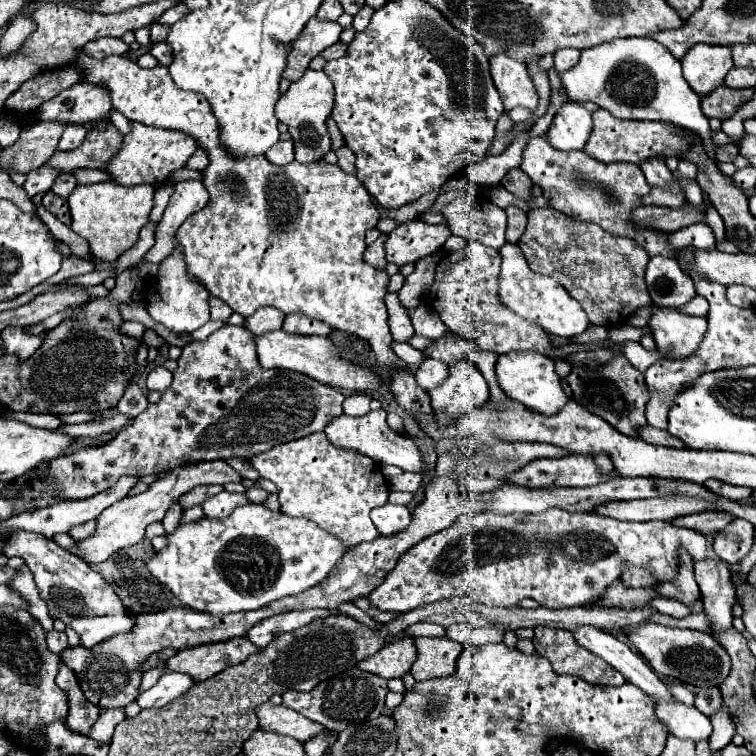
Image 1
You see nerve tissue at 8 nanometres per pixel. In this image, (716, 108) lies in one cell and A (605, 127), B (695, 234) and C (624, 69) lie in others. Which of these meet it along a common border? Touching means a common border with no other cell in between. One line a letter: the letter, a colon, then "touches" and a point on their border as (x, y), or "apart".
A: apart
B: apart
C: touches (701, 109)

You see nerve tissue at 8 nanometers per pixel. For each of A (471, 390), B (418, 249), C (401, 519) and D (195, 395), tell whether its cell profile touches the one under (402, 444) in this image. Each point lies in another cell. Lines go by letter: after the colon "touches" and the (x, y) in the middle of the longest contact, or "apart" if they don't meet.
A: apart
B: apart
C: apart
D: touches (331, 420)

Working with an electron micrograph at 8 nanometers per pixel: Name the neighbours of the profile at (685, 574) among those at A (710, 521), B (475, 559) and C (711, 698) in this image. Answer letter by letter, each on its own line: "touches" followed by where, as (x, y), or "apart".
A: apart
B: touches (678, 563)
C: apart

